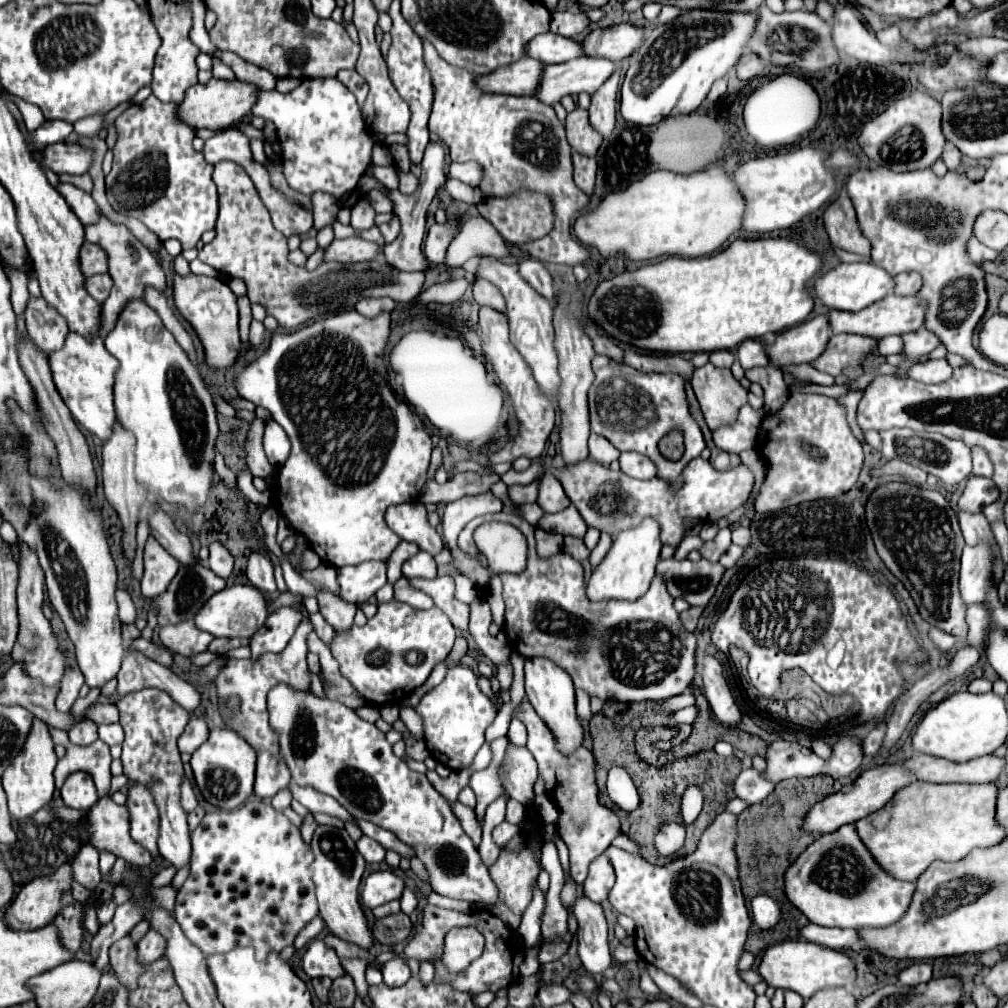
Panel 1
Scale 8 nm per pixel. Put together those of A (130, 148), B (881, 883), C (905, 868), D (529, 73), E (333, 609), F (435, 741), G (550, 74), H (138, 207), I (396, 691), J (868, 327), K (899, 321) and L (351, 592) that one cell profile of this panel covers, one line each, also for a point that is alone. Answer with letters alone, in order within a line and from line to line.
A H
B
C
D
E
F
G
I
J K
L

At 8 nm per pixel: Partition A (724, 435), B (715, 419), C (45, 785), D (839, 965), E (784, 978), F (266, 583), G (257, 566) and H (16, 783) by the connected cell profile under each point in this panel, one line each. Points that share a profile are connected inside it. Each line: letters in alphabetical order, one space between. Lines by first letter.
A
B
C H
D E
F G

